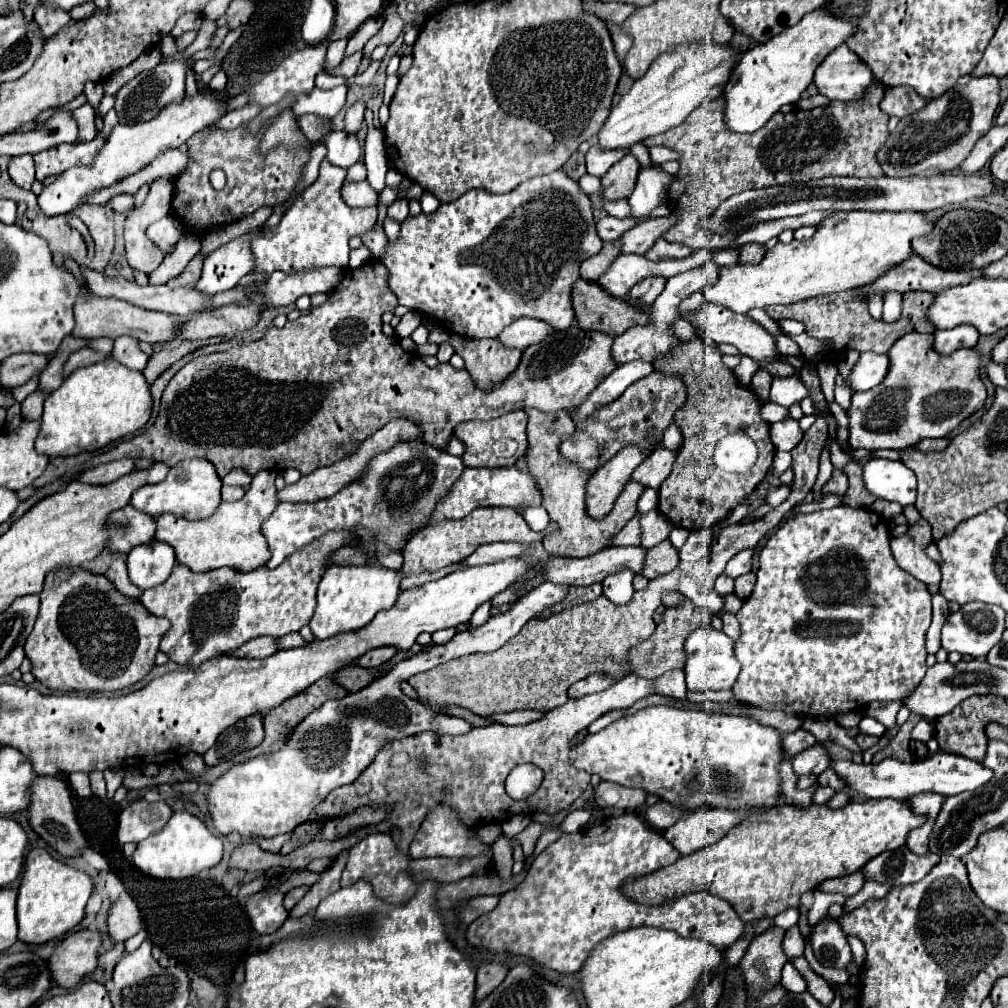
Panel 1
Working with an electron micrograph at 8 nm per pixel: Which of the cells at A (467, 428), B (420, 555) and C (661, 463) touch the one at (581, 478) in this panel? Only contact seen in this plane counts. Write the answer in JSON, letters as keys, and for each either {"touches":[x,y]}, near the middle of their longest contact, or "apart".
{"A":{"touches":[527,429]},"B":{"touches":[550,531]},"C":{"touches":[640,483]}}

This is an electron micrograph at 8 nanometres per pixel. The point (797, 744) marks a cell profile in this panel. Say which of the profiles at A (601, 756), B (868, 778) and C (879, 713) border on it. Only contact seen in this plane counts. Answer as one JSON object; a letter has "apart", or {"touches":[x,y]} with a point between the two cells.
{"A":{"touches":[782,747]},"B":"apart","C":"apart"}

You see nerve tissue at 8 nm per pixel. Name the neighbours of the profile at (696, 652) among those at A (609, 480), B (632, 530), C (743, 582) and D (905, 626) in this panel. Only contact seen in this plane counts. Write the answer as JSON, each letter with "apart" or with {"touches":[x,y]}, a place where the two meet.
{"A":"apart","B":"apart","C":"apart","D":{"touches":[739,664]}}

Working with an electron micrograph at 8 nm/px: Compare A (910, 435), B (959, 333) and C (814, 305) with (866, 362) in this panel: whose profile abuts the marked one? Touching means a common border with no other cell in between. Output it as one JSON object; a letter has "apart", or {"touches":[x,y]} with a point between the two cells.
{"A":{"touches":[881,381]},"B":"apart","C":{"touches":[873,352]}}

